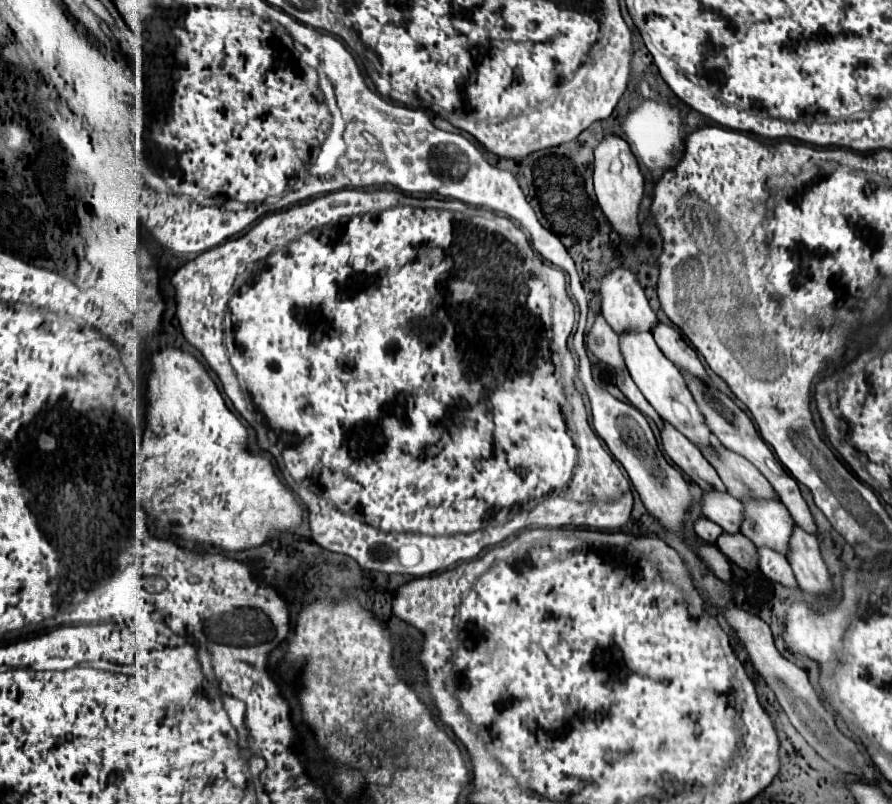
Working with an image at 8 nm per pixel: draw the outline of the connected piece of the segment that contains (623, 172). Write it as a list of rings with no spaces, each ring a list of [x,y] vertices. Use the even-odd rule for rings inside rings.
[[[605,134],[601,142],[595,148],[595,194],[597,202],[607,216],[607,220],[613,224],[613,228],[627,240],[639,238],[639,222],[637,212],[643,196],[643,174],[639,172],[637,160],[631,154],[631,148],[627,142],[623,142],[617,134]]]

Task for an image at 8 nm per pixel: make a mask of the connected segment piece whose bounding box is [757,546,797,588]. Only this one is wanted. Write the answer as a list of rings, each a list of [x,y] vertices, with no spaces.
[[[767,546],[757,548],[757,554],[759,554],[759,568],[767,578],[771,578],[771,580],[775,580],[779,584],[797,588],[793,570],[791,570],[791,566],[789,566],[789,562],[787,562],[787,558],[783,554],[779,554],[777,550],[767,548]]]

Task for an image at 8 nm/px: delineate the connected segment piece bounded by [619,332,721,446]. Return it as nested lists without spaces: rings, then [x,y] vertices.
[[[621,332],[619,334],[619,346],[621,346],[621,354],[625,358],[625,364],[627,364],[627,370],[633,378],[633,382],[639,386],[643,396],[649,400],[649,404],[657,410],[657,414],[663,420],[669,420],[681,434],[685,434],[697,446],[707,444],[707,442],[711,442],[715,446],[721,444],[707,430],[707,426],[703,422],[703,416],[699,414],[697,404],[695,404],[691,392],[685,386],[683,376],[675,368],[675,364],[669,362],[665,358],[665,354],[659,350],[655,340],[651,338],[651,332]]]

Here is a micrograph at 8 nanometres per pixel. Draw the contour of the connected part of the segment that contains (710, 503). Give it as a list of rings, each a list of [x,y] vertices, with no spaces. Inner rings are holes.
[[[709,488],[703,492],[699,506],[703,516],[719,524],[725,532],[739,530],[739,500],[735,500],[729,492]]]

